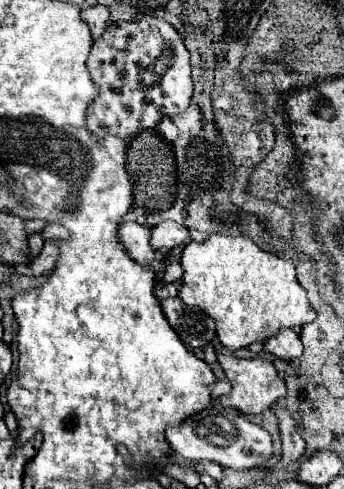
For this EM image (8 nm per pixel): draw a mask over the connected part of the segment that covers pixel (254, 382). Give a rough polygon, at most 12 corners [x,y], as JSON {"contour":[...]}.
{"contour":[[217,355],[231,395],[221,405],[257,415],[287,395],[271,361]]}

